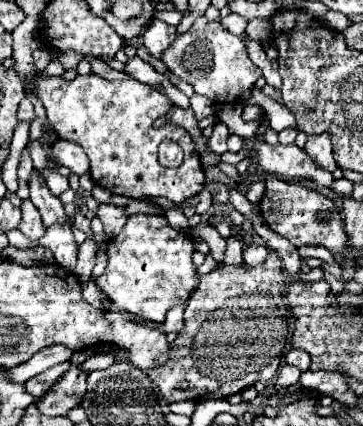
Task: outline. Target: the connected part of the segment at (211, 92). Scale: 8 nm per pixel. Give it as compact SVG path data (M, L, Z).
M199 17L187 33L177 35L171 47L163 51L161 61L169 71L187 81L195 93L211 99L213 103L239 101L239 97L261 77L261 69L257 69L245 53L243 39L229 33L221 21L209 21L207 17Z

